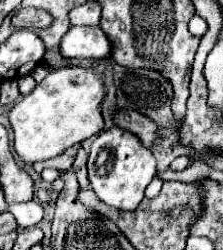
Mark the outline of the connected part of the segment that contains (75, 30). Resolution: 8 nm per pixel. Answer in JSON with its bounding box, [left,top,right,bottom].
[59,27,111,61]

